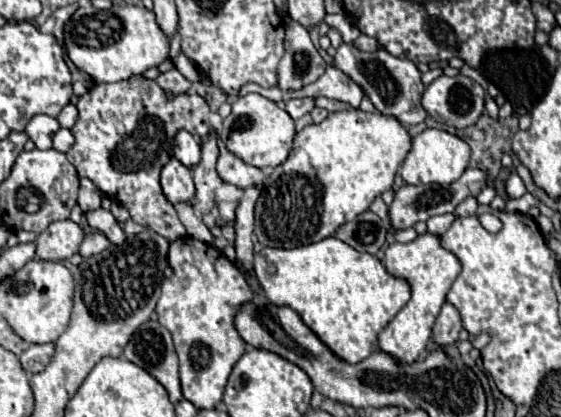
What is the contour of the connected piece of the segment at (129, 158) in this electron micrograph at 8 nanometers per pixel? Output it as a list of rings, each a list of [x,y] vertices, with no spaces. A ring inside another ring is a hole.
[[[132,76],[130,80],[122,80],[116,84],[92,82],[88,92],[80,96],[78,112],[80,118],[72,128],[76,144],[66,152],[66,158],[76,168],[78,176],[90,178],[110,200],[128,208],[130,218],[136,224],[162,234],[170,242],[184,238],[186,230],[178,214],[174,212],[174,206],[166,200],[160,188],[160,170],[164,168],[166,160],[172,158],[172,144],[176,132],[186,130],[200,140],[212,132],[208,102],[198,94],[172,94],[168,90],[162,90],[156,80],[144,76]]]

